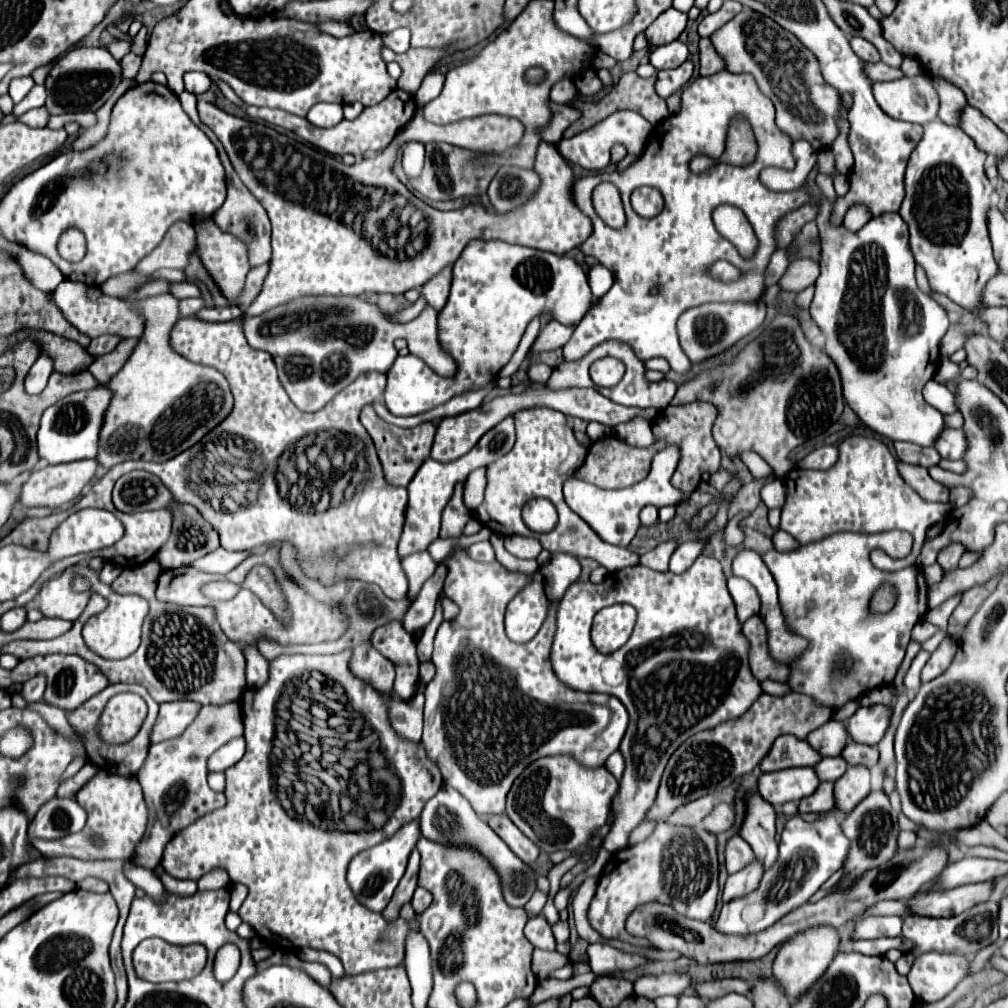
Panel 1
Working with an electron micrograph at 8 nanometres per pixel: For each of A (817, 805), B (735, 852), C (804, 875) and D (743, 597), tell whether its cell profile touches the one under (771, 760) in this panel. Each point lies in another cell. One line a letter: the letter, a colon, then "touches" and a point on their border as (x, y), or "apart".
A: apart
B: apart
C: apart
D: apart

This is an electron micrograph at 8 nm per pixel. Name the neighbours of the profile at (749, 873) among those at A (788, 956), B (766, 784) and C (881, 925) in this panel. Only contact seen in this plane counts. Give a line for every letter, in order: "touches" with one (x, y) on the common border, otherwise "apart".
A: apart
B: apart
C: apart

